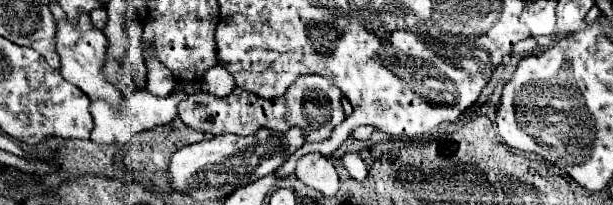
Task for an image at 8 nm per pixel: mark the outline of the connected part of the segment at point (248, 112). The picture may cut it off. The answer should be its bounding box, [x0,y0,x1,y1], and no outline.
[179,74,345,142]

